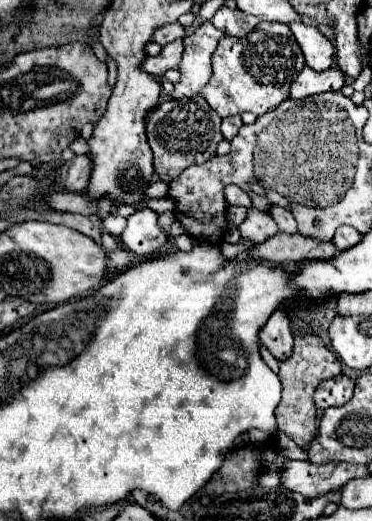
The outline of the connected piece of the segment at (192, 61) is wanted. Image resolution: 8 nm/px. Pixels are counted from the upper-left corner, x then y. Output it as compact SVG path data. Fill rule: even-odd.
M203 22L193 34L183 38L183 58L179 64L181 78L175 84L171 98L179 100L203 90L205 82L211 78L211 54L221 38L223 32L211 22Z

